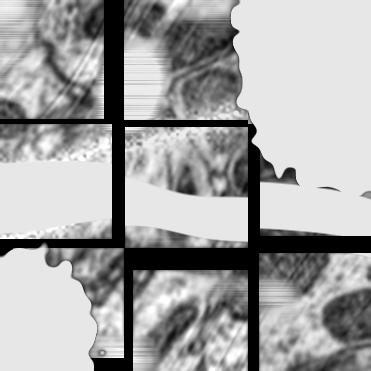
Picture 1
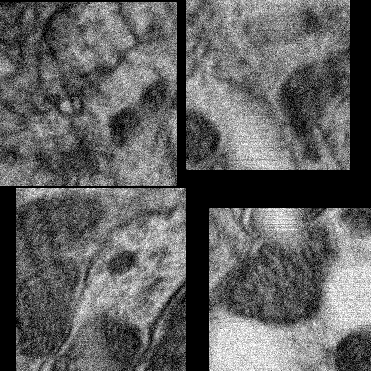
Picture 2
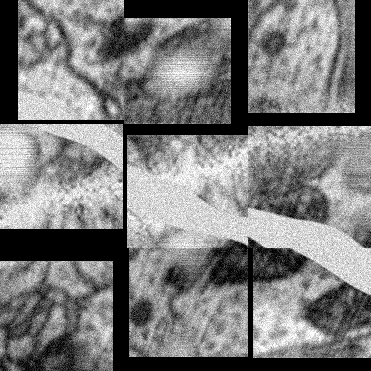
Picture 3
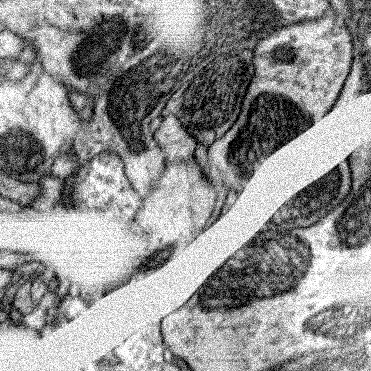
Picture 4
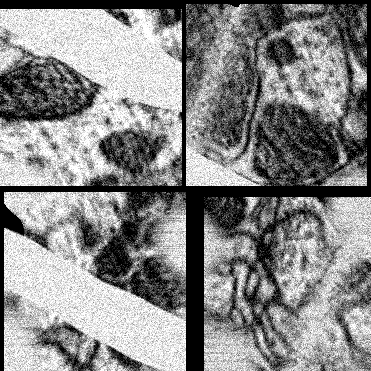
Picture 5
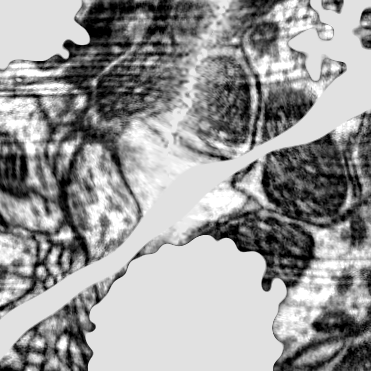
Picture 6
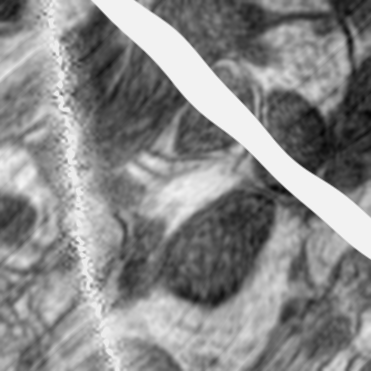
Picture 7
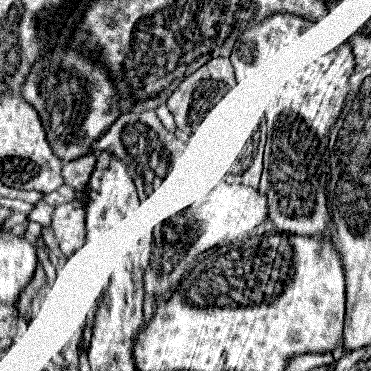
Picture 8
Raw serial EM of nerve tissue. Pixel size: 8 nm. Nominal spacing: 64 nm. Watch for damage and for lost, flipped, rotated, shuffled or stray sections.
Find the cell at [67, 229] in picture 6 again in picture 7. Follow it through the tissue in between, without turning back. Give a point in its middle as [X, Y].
[26, 280]

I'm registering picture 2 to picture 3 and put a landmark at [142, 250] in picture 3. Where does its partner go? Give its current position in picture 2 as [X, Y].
[121, 65]

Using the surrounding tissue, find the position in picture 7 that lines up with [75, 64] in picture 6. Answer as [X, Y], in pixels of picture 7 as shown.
[81, 78]

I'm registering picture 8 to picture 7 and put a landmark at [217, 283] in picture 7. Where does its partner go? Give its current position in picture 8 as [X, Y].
[246, 298]

